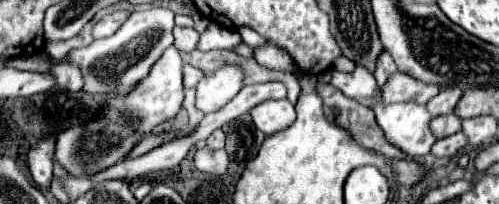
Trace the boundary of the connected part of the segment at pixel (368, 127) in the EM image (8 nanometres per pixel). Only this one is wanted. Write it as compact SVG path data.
M319 84L317 90L325 100L327 118L345 126L361 146L385 154L389 158L411 158L403 150L397 150L393 148L393 144L387 142L387 138L381 134L381 128L377 128L377 120L371 108L351 98L345 98L345 94L341 94L341 90L337 90L335 86Z

